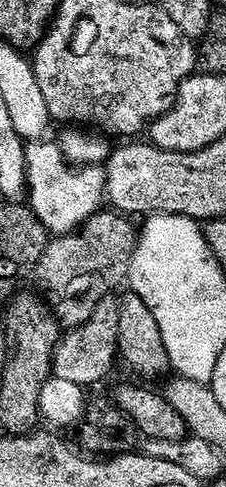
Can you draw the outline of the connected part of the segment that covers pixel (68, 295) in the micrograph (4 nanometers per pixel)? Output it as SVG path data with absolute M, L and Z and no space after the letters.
M100 210L74 232L56 235L48 243L37 267L38 291L51 292L50 307L60 325L72 330L87 324L98 304L128 279L140 233L127 220L126 215L114 210Z

